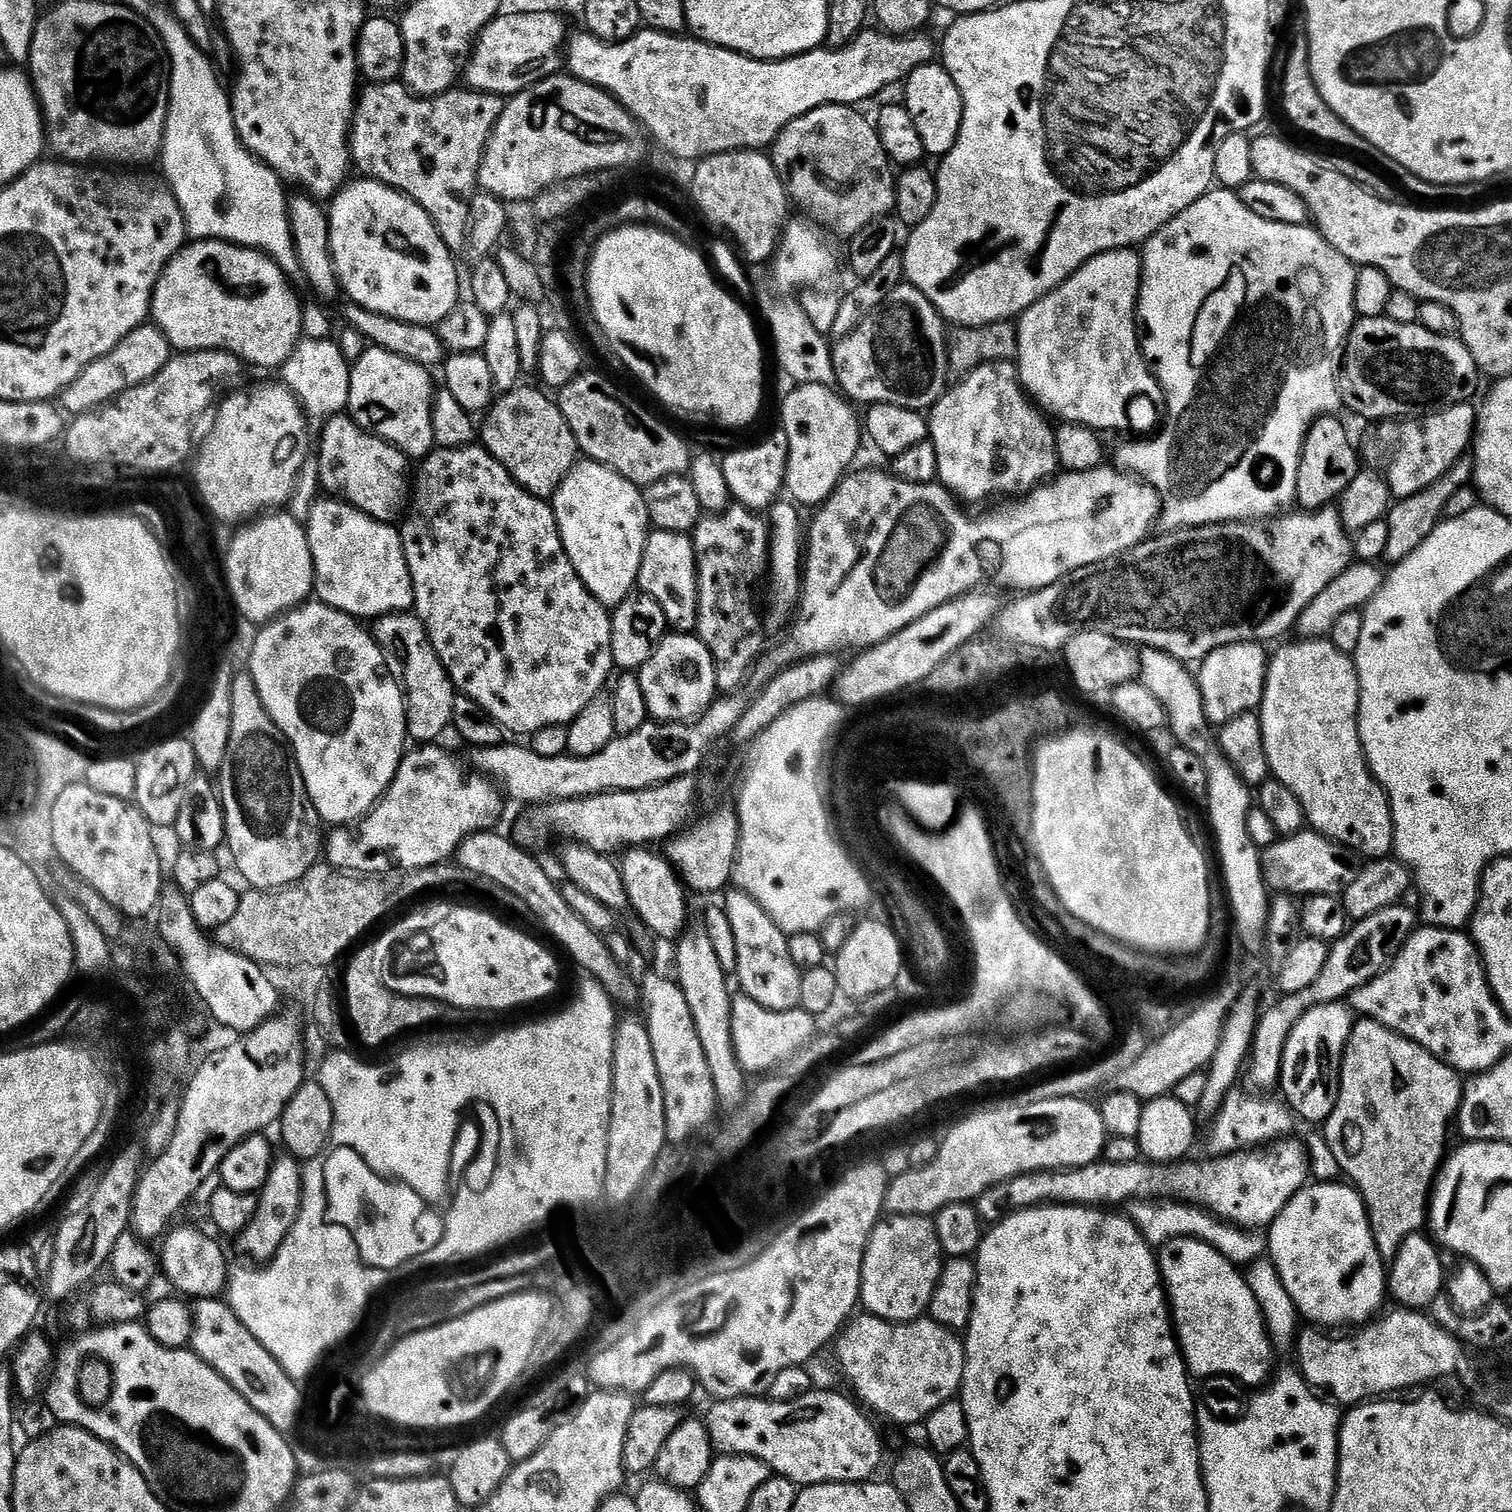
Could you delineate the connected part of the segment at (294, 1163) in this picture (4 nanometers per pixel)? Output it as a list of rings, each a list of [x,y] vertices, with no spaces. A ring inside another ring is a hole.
[[[281,1155],[272,1165],[268,1181],[265,1182],[260,1205],[246,1230],[240,1233],[238,1243],[240,1248],[248,1256],[253,1256],[253,1261],[267,1262],[275,1256],[282,1246],[282,1242],[288,1236],[288,1232],[294,1226],[294,1222],[300,1213],[300,1205],[304,1202],[304,1174],[301,1161],[287,1155]]]

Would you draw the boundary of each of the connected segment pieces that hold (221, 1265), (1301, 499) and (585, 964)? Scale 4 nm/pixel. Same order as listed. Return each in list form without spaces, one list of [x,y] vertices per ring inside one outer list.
[[[175,1228],[163,1237],[164,1249],[158,1252],[163,1279],[165,1276],[181,1292],[177,1292],[181,1297],[192,1296],[193,1301],[223,1297],[228,1286],[230,1263],[224,1257],[224,1248],[219,1244],[221,1241],[215,1235],[207,1236],[200,1228]]]
[[[1329,414],[1322,416],[1313,422],[1308,430],[1308,437],[1304,440],[1304,449],[1300,455],[1300,465],[1298,466],[1298,482],[1296,483],[1295,503],[1305,512],[1316,512],[1320,508],[1335,505],[1340,499],[1340,495],[1354,482],[1354,478],[1362,471],[1362,460],[1358,455],[1358,448],[1350,444],[1349,435],[1343,419]]]
[[[489,830],[476,832],[466,837],[458,849],[458,864],[465,873],[473,872],[486,878],[489,885],[505,888],[512,896],[517,896],[534,915],[540,924],[572,955],[572,960],[591,979],[596,980],[608,991],[609,996],[617,1005],[636,1004],[642,1000],[642,992],[632,981],[627,967],[619,964],[607,948],[605,937],[595,932],[574,910],[570,910],[570,902],[566,902],[561,885],[552,881],[552,876],[535,860],[533,853],[520,847],[515,840],[507,835],[499,836],[499,831]]]

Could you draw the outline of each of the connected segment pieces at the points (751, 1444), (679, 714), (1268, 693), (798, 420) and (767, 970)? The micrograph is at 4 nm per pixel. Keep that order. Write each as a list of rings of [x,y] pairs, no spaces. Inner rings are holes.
[[[813,1390],[807,1392],[802,1398],[797,1400],[774,1400],[771,1398],[761,1398],[760,1396],[739,1396],[733,1400],[716,1400],[713,1408],[706,1415],[708,1433],[712,1439],[713,1449],[717,1453],[725,1456],[749,1456],[758,1458],[775,1475],[785,1476],[787,1480],[792,1481],[797,1486],[811,1486],[813,1484],[858,1484],[868,1482],[873,1479],[872,1476],[880,1468],[880,1459],[884,1456],[884,1448],[880,1445],[880,1436],[876,1433],[876,1428],[855,1408],[857,1405],[851,1399],[847,1400],[840,1392],[819,1392]]]
[[[696,634],[665,635],[654,650],[650,662],[639,668],[638,675],[642,682],[642,694],[646,694],[649,717],[656,722],[695,722],[718,696],[714,658]]]
[[[1331,639],[1295,641],[1280,648],[1269,659],[1264,701],[1258,715],[1266,742],[1271,775],[1281,780],[1298,798],[1307,823],[1335,844],[1355,852],[1357,857],[1384,858],[1393,851],[1392,807],[1383,786],[1372,775],[1360,741],[1360,679],[1353,657],[1339,652]]]
[[[799,385],[783,397],[782,403],[782,435],[788,439],[788,473],[784,475],[787,495],[792,495],[789,497],[800,506],[823,505],[848,475],[854,454],[858,453],[861,417],[856,417],[857,409],[835,387],[826,385]]]
[[[739,890],[729,891],[728,894],[722,901],[722,907],[726,918],[730,918],[730,926],[734,926],[734,943],[738,946],[738,966],[734,976],[740,979],[739,991],[766,1010],[785,1012],[799,1008],[802,969],[790,956],[789,933],[783,932],[774,918],[770,918],[766,909],[750,894]]]

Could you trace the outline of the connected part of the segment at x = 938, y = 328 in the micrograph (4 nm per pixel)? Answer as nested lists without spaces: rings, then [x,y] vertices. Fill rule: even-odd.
[[[907,282],[837,344],[831,349],[836,384],[857,405],[889,404],[924,412],[934,407],[949,387],[946,321],[930,298]]]

